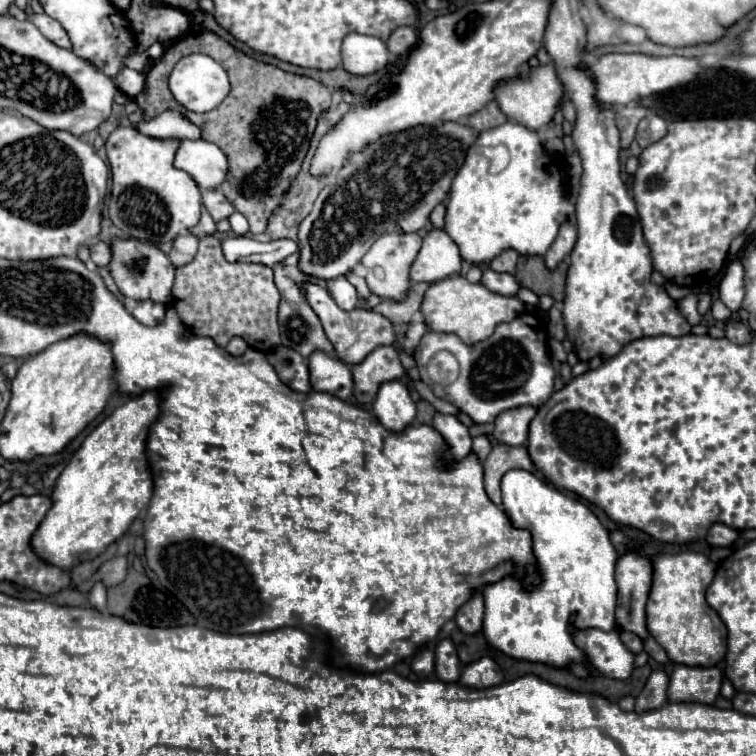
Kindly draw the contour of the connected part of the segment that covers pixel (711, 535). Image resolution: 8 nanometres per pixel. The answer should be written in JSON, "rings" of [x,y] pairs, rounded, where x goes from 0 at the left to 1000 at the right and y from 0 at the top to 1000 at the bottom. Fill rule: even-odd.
{"rings":[[[943,693],[935,704],[935,717],[940,722],[967,722],[975,714],[975,701],[959,693]]]}

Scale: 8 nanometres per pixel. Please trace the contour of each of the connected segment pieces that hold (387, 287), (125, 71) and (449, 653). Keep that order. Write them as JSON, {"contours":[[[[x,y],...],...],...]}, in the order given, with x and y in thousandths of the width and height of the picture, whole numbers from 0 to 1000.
{"contours":[[[[522,304],[515,310],[504,310],[493,325],[488,328],[488,333],[480,339],[478,349],[485,357],[485,378],[493,389],[509,394],[509,397],[530,397],[538,392],[538,384],[544,378],[541,370],[541,354],[549,344],[549,339],[557,331],[557,312],[549,307],[533,307],[533,304]]],[[[160,90],[152,101],[149,101],[149,111],[163,119],[163,124],[168,124],[171,130],[179,130],[189,114],[192,114],[192,98],[173,93],[173,90]]],[[[583,847],[575,860],[575,892],[586,902],[604,902],[610,892],[610,878],[604,860],[597,847]]]]}

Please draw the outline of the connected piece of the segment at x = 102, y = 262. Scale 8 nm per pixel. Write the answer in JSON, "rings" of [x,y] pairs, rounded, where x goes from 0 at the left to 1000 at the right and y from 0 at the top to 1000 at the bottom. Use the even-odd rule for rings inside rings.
{"rings":[[[128,320],[118,328],[120,333],[120,344],[128,349],[128,352],[142,352],[147,347],[147,325],[142,320]]]}

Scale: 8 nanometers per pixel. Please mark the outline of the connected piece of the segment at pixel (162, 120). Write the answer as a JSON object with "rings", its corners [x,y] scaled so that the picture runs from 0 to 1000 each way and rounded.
{"rings":[[[216,146],[213,151],[208,151],[205,156],[181,161],[171,167],[181,169],[187,177],[208,183],[208,185],[224,185],[224,183],[266,183],[263,180],[263,169],[258,164],[253,164],[239,148],[234,146]]]}

